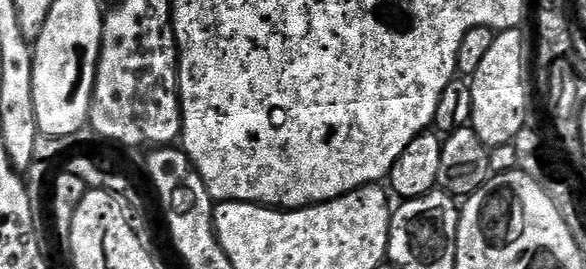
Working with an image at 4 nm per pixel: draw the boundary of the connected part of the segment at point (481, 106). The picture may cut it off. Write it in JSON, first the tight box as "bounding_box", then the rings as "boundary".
{"bounding_box":[471,28,533,150],"boundary":[[[521,28],[497,32],[491,50],[487,50],[483,62],[479,62],[479,70],[471,73],[471,126],[490,150],[497,150],[504,144],[512,145],[519,130],[523,130],[529,120],[529,99],[533,96],[533,88],[529,85],[531,40],[523,33]]]}

